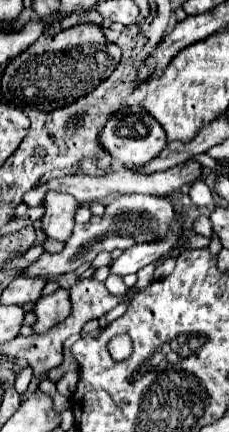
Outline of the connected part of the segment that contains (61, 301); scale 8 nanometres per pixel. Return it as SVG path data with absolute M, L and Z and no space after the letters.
M57 289L55 293L41 297L35 303L35 313L37 313L37 323L33 325L35 333L45 333L63 319L69 317L71 303L69 303L69 291L67 289Z

